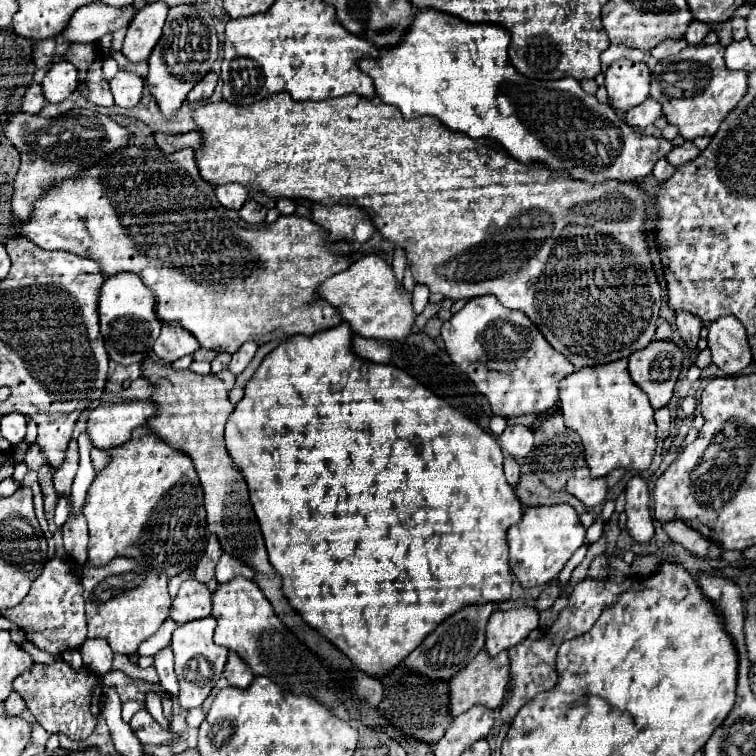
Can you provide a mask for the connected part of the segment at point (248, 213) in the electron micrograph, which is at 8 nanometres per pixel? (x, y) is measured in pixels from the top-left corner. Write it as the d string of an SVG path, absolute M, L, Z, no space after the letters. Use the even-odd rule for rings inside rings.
M246 199L246 203L242 205L242 209L238 211L240 219L246 221L246 223L262 223L264 217L266 217L266 209L262 205L258 205L256 201L252 199Z

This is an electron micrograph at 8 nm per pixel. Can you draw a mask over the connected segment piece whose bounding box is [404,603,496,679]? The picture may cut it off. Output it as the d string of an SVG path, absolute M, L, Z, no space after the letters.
M474 603L466 605L448 619L444 619L422 643L416 647L404 663L408 663L408 669L416 669L424 673L426 677L444 677L450 679L454 673L458 673L480 649L484 649L484 637L486 637L486 623L490 613L494 611L494 603Z

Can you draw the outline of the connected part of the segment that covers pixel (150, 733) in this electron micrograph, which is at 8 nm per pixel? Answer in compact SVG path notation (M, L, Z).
M140 709L132 719L130 719L130 727L136 733L136 737L144 743L144 745L170 745L170 741L174 739L170 729L162 729L148 711Z

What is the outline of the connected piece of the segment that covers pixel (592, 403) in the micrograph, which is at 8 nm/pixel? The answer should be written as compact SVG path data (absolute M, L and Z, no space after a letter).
M628 359L582 367L564 377L560 381L560 409L564 423L582 439L592 477L604 477L616 467L642 471L650 465L656 447L654 409L628 377Z

